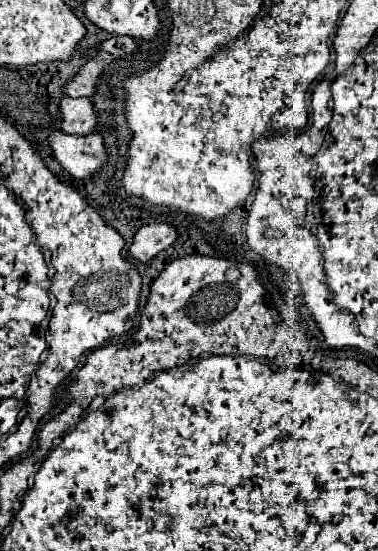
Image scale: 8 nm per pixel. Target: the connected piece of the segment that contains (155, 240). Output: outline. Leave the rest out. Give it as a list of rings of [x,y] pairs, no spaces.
[[[153,223],[153,225],[143,225],[135,235],[133,243],[129,247],[129,255],[137,261],[149,261],[153,259],[159,251],[167,249],[175,241],[177,233],[171,225],[167,223]]]

